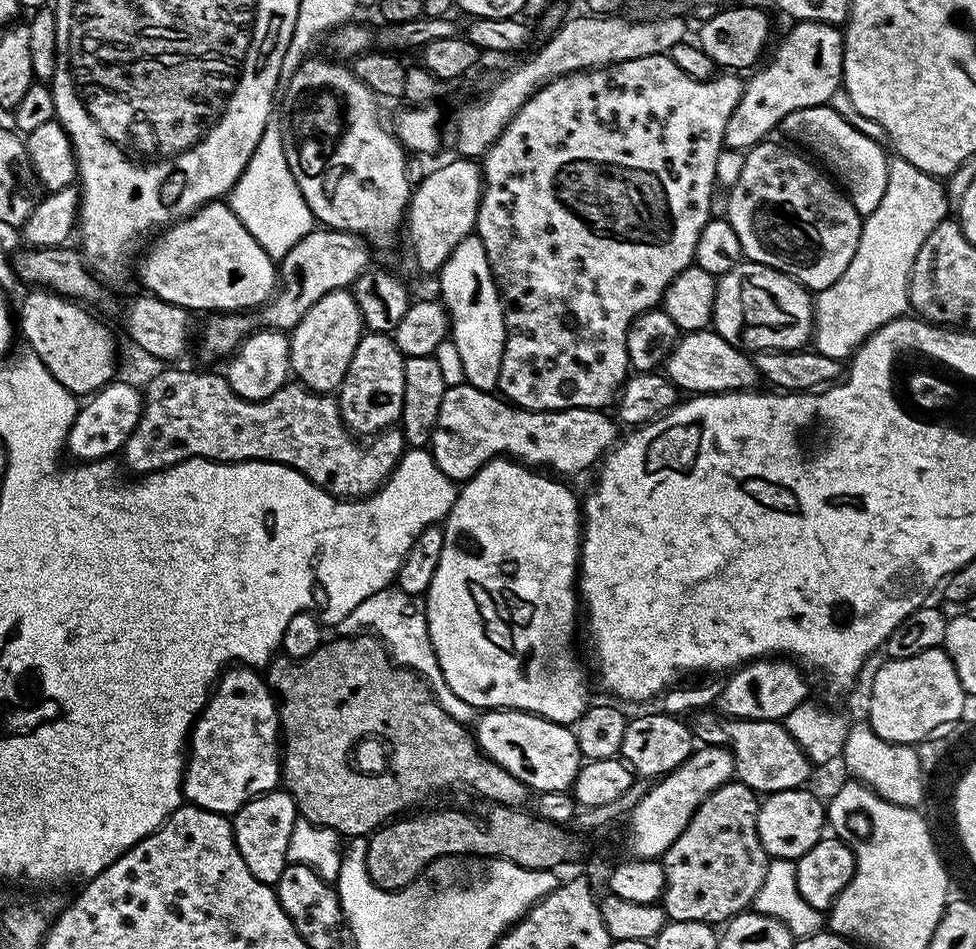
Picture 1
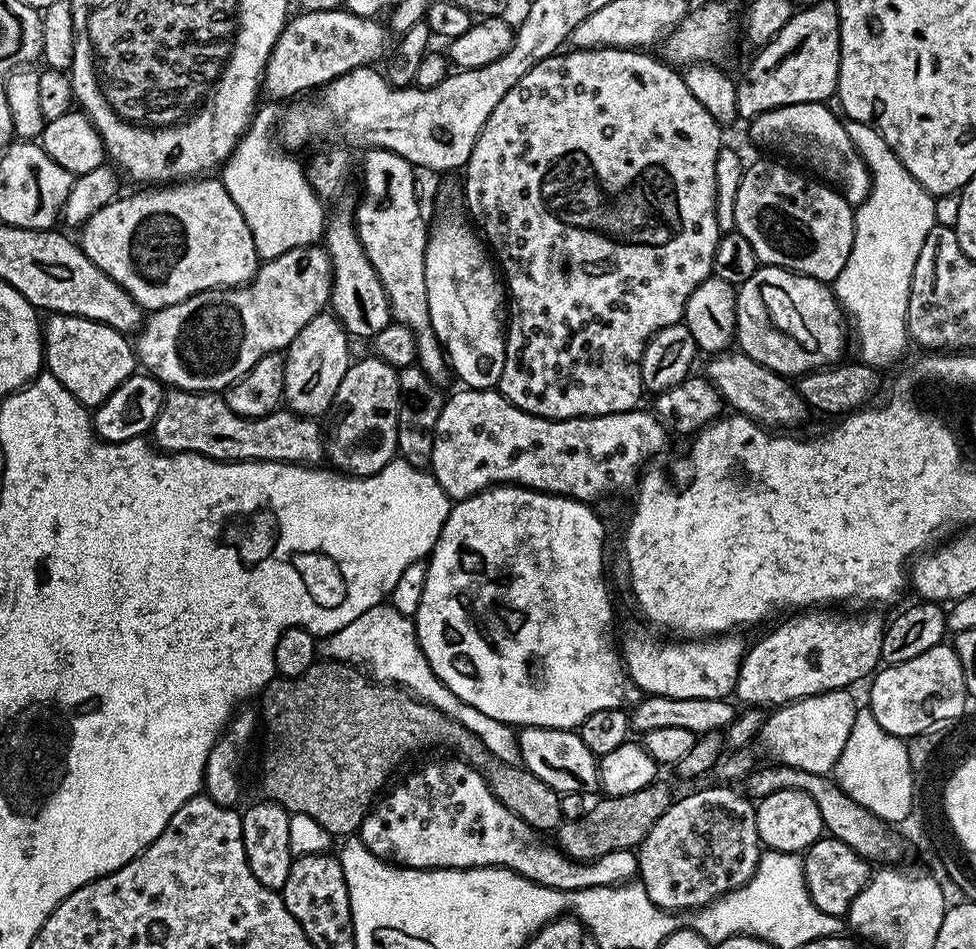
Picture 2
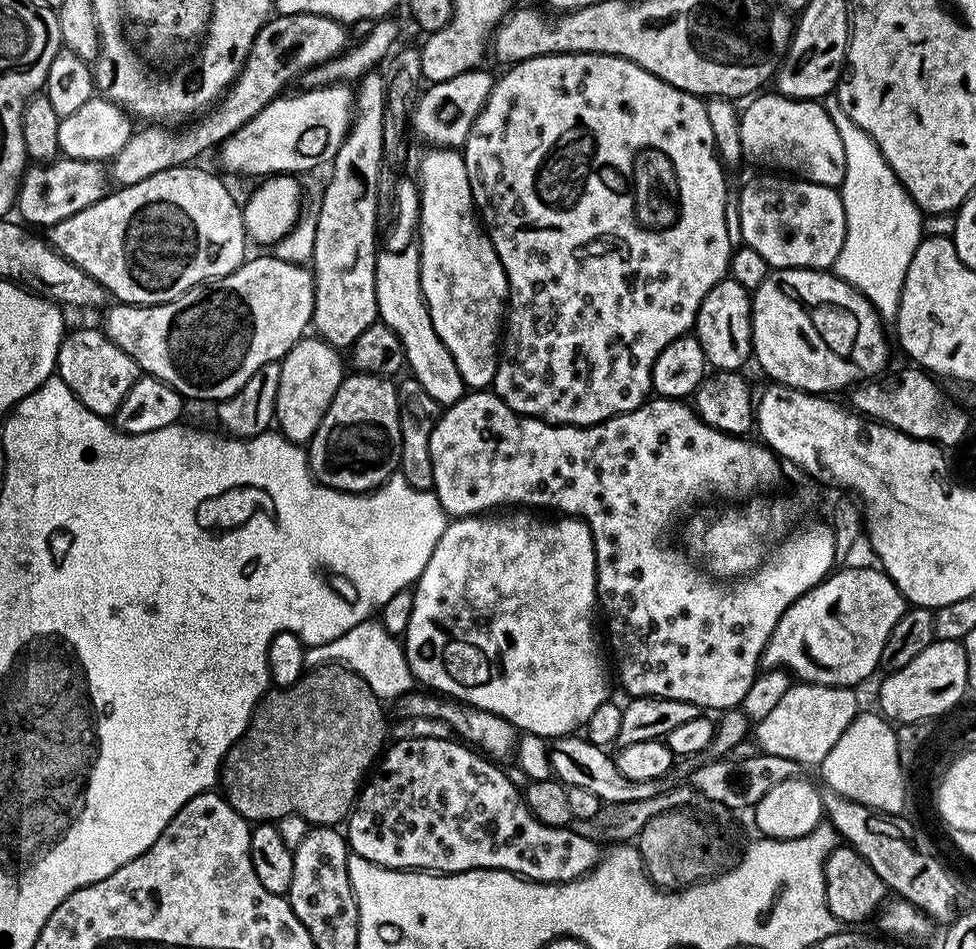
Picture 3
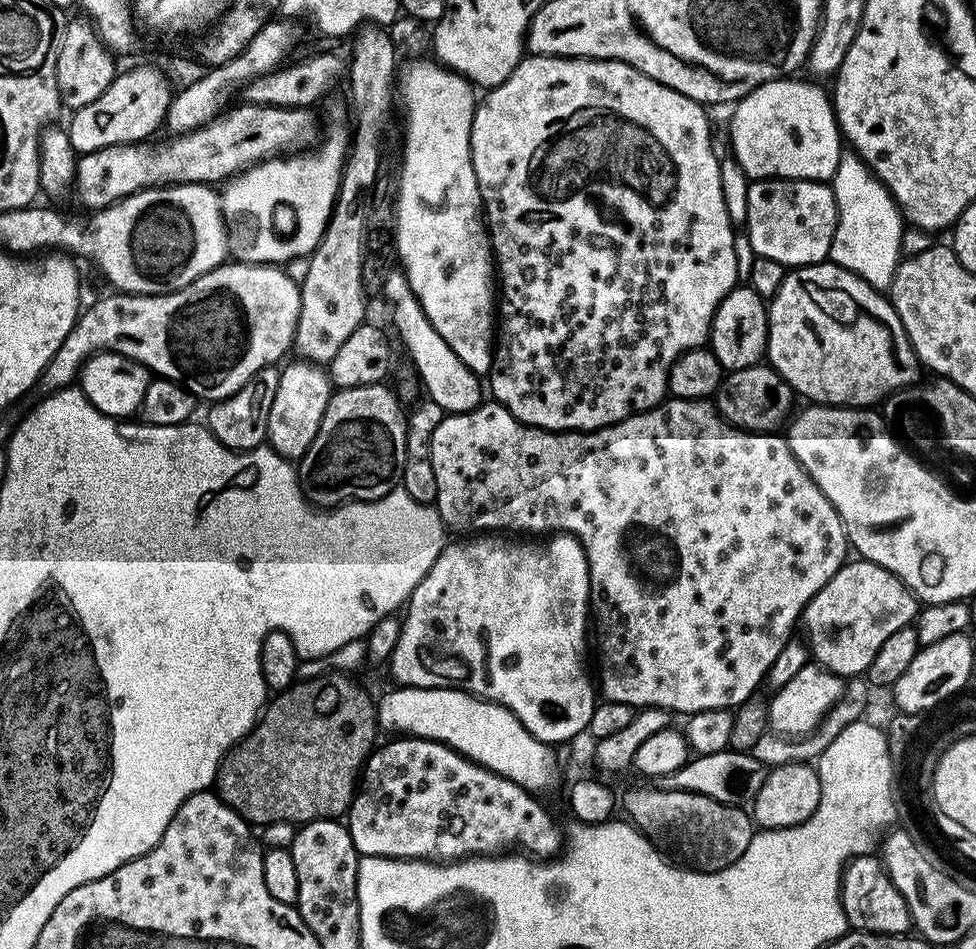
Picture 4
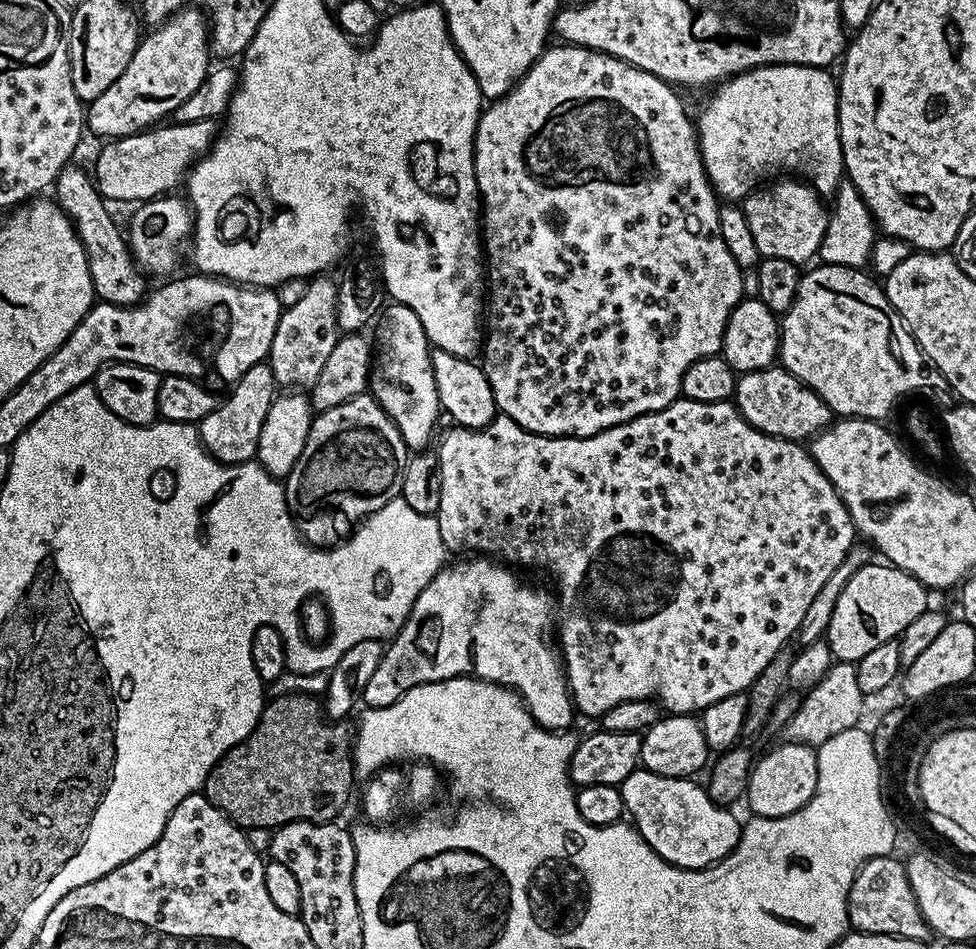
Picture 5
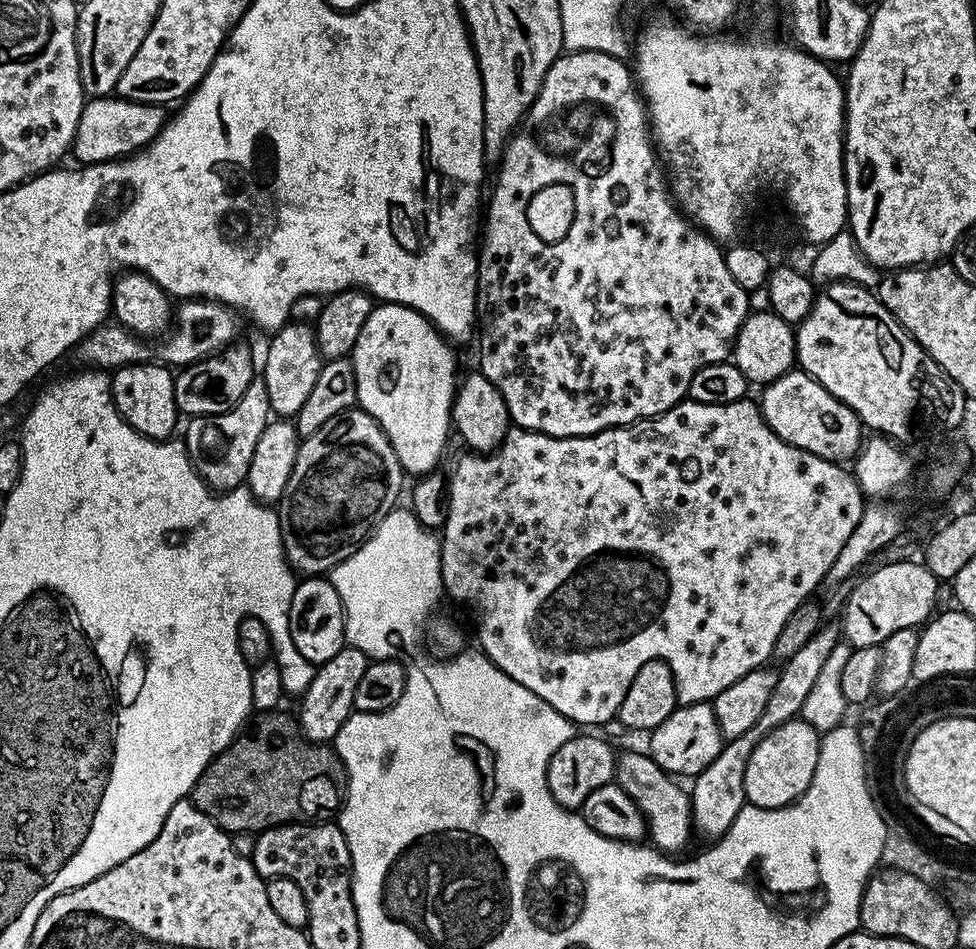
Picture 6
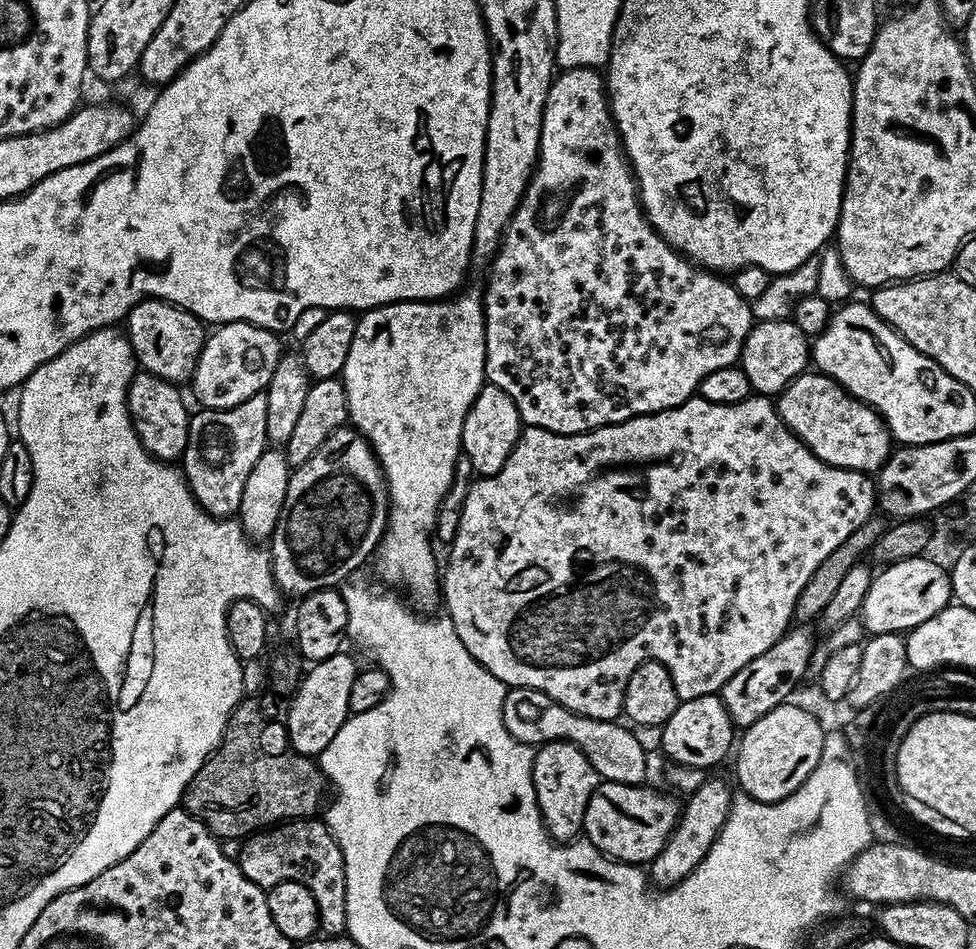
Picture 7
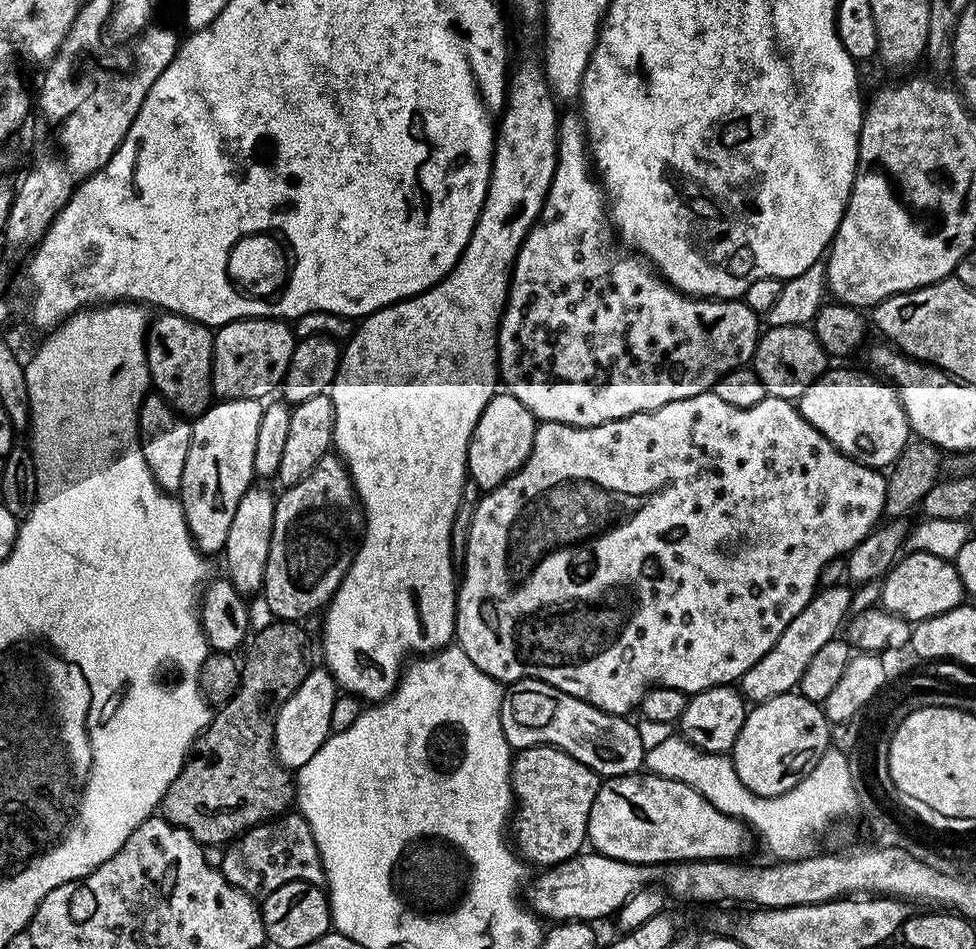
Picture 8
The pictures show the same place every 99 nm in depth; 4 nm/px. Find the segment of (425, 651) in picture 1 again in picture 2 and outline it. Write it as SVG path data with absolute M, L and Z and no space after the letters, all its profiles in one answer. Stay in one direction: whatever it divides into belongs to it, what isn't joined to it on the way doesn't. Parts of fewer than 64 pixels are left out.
M391 603L374 606L366 610L366 614L354 618L354 622L342 626L342 630L323 637L319 641L318 652L321 657L329 660L341 660L343 664L363 666L377 681L387 682L411 692L423 704L434 706L434 710L466 726L490 750L492 756L507 764L520 764L515 729L511 725L487 717L480 710L475 710L445 686L438 674L430 670L426 654L422 654L413 617L403 616L401 612L392 608Z

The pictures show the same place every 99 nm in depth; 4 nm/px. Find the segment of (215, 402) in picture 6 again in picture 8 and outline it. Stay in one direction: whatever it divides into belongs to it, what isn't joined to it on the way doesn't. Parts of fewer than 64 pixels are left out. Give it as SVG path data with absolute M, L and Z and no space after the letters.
M245 318L215 329L212 341L212 391L225 400L263 401L281 387L297 335L291 323L279 318Z

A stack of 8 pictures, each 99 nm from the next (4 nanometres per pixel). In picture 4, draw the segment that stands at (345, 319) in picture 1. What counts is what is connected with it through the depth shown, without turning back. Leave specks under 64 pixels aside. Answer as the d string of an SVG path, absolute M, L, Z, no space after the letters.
M297 359L295 363L285 363L280 368L278 390L274 390L274 402L270 406L266 441L267 447L293 462L299 461L306 454L306 450L310 450L310 442L314 442L318 426L322 426L326 406L334 391L334 385L321 365L302 359Z

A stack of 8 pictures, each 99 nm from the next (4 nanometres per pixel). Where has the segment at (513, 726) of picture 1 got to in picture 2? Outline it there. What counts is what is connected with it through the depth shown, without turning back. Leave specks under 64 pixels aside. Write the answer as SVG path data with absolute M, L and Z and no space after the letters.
M525 728L516 732L520 764L530 770L546 786L550 786L561 794L566 792L582 792L591 794L600 788L600 765L598 757L586 750L586 742L582 742L579 731L566 728Z

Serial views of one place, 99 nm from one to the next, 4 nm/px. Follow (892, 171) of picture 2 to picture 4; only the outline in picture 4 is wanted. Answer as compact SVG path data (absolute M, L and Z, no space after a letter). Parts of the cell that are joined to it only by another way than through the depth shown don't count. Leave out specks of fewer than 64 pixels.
M851 150L839 153L830 187L836 199L836 229L834 242L830 242L828 260L858 274L872 288L891 289L896 267L902 259L900 243L906 229L906 221L900 214L896 199L872 173L867 162Z

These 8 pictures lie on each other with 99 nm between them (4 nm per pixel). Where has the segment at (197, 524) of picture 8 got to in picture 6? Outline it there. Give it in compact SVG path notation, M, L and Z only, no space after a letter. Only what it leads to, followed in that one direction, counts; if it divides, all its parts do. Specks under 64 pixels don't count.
M253 379L246 394L225 412L217 416L194 416L187 421L188 429L182 435L182 443L188 450L190 462L196 468L196 473L204 479L205 484L212 490L231 490L243 485L248 478L250 458L254 458L254 446L258 446L258 438L262 438L262 430L270 422L270 409L266 398L266 386L263 379Z

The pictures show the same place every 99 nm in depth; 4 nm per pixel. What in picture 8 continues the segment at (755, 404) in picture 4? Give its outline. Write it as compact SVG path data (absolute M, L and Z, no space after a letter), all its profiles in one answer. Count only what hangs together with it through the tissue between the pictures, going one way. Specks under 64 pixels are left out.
M832 366L810 386L806 386L799 398L798 407L802 418L806 418L806 422L810 422L810 426L814 426L814 430L818 430L818 434L828 439L839 452L846 454L851 460L865 464L867 468L888 470L910 442L910 429L906 410L895 387L883 379L880 380L875 380L872 376L863 376L860 372L847 372L844 368Z

